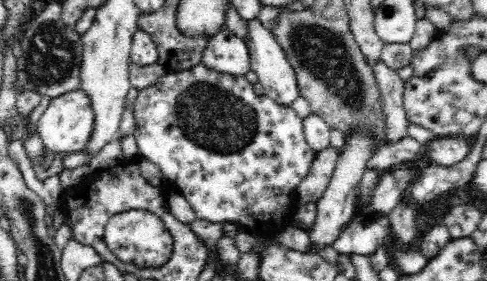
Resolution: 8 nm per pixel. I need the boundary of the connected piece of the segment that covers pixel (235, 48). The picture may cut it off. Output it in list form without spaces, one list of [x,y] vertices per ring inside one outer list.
[[[226,25],[210,37],[201,62],[207,68],[230,75],[245,75],[251,69],[248,47]]]

